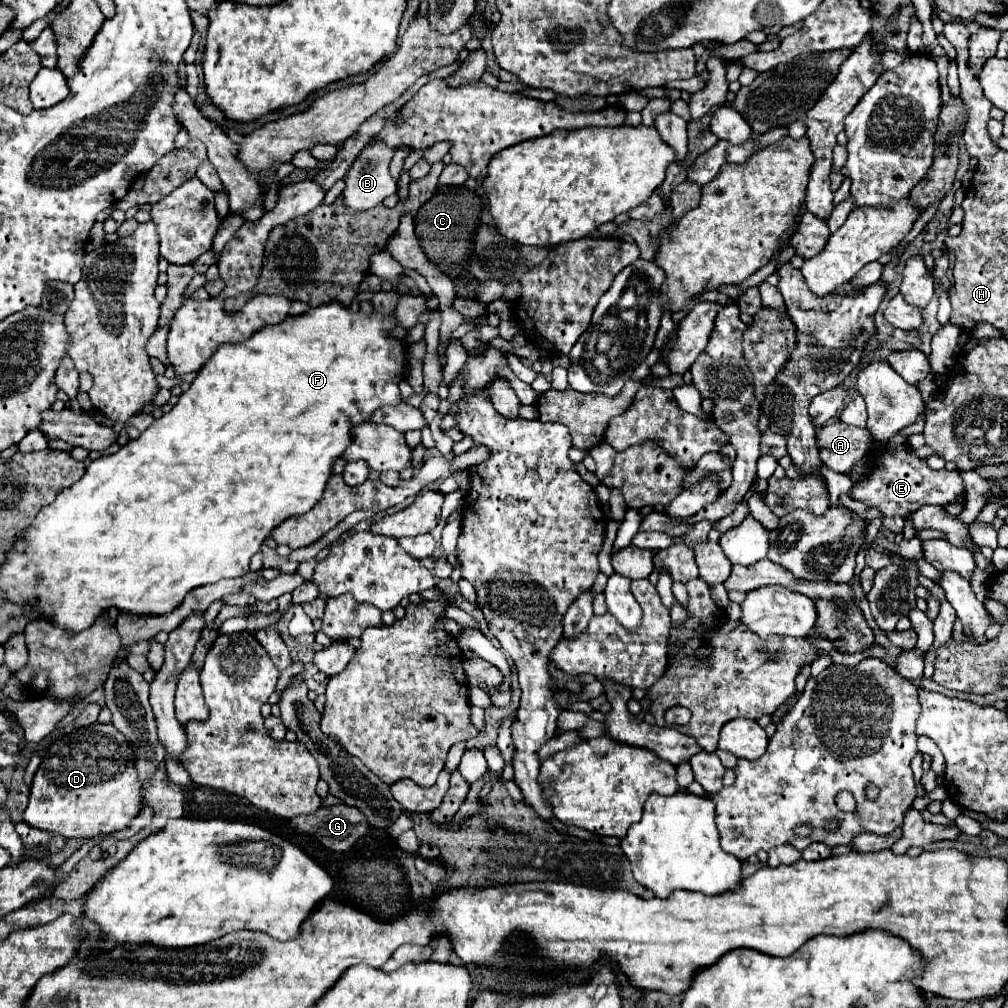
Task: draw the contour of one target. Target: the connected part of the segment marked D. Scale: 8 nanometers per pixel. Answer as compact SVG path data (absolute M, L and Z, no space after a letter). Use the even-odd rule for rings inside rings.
M98 721L58 737L42 753L42 763L30 785L30 803L28 803L28 809L24 811L24 821L36 829L60 833L66 839L94 837L98 833L116 833L126 829L142 811L142 797L140 797L142 783L138 779L134 759L102 757L104 747L132 747L132 745L128 745L124 735L120 735L120 731L112 723L98 723Z

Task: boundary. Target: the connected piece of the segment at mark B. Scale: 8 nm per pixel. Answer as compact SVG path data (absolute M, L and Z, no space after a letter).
M370 145L360 151L346 173L346 207L370 209L396 193L396 181L388 173L392 155L394 151L386 145Z

